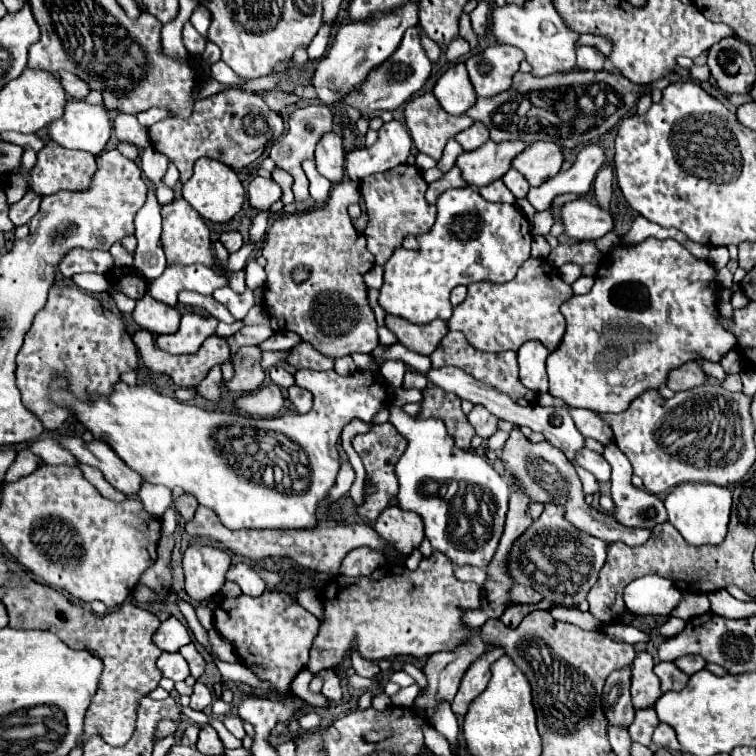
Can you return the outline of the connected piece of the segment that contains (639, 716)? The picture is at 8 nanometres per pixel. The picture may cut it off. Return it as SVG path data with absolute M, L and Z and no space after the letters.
M652 707L636 709L634 721L632 721L632 725L628 727L632 741L650 747L650 745L652 745L652 733L654 733L654 729L656 729L658 723L660 723L660 721L658 721L658 717L656 717L656 713L654 713Z

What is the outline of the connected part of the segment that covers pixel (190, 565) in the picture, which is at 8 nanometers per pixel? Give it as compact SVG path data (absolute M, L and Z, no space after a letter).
M190 545L182 559L186 593L194 601L208 601L226 583L226 573L230 569L230 555L222 549L210 545Z

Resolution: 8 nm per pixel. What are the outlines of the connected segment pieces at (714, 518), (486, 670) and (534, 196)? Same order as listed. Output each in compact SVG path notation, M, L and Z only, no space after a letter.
M682 483L674 487L666 497L668 521L680 531L680 535L690 545L718 545L726 537L732 495L730 489L718 485L704 485L704 483Z
M492 649L492 651L484 653L482 657L478 657L478 659L468 667L468 671L464 673L462 683L460 683L460 687L458 687L458 693L456 693L454 701L452 701L452 711L454 711L456 715L466 715L468 705L474 701L474 697L478 697L478 695L486 689L486 685L490 683L490 677L492 677L490 667L492 667L492 663L494 663L496 659L500 659L502 655L504 655L502 649Z
M588 143L578 151L576 161L568 171L558 173L540 187L532 187L526 197L536 211L544 211L560 193L588 195L592 191L592 181L604 163L606 149L600 143Z

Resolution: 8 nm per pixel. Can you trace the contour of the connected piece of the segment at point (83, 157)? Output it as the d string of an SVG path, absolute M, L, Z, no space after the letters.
M54 141L38 153L38 163L32 169L30 189L38 195L52 195L60 189L86 189L96 171L96 157L86 151L64 149Z

